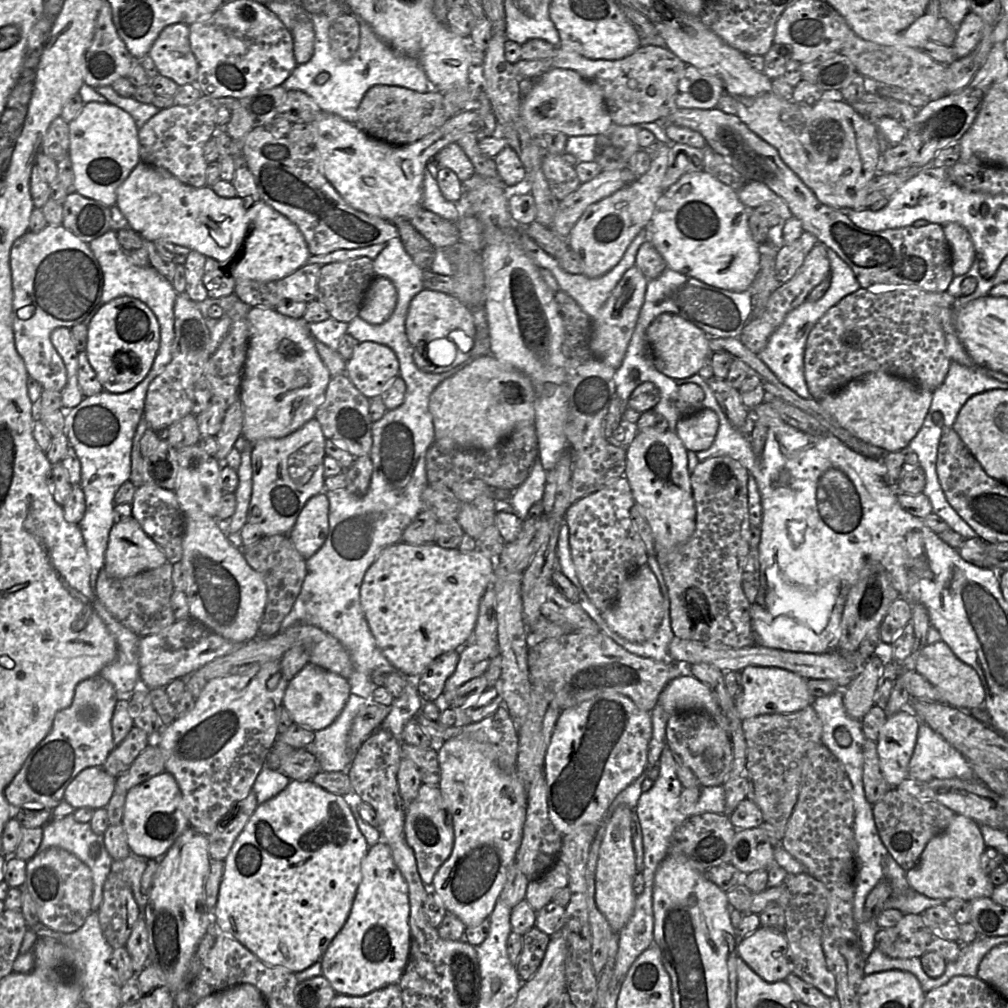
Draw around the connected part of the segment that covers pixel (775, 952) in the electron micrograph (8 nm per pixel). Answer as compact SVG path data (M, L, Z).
M760 926L753 933L739 938L737 944L738 956L764 981L768 983L783 981L792 973L788 943L783 932Z

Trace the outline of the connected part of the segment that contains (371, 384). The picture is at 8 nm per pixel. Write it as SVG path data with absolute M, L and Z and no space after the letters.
M360 342L347 360L346 375L366 398L380 398L399 375L399 361L386 345Z

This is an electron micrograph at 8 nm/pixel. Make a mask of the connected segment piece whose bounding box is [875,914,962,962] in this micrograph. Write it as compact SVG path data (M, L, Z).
M904 914L895 926L878 930L875 936L875 947L891 958L920 958L924 953L936 952L946 962L952 962L958 958L962 944L943 939L925 924L920 914Z

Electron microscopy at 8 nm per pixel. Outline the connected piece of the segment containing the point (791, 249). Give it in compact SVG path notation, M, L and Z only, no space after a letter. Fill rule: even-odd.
M806 231L791 244L777 247L775 274L780 284L789 281L803 264L810 250L818 243L817 238Z

